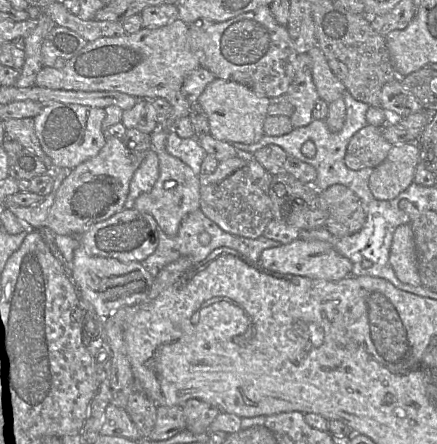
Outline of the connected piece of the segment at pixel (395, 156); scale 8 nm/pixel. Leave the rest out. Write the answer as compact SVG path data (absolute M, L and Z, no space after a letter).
M416 143L393 145L385 160L373 169L369 178L369 189L378 200L392 200L406 190L412 182L416 166L420 163L420 149Z

